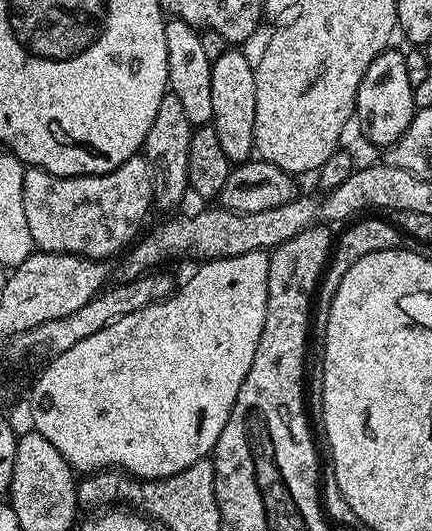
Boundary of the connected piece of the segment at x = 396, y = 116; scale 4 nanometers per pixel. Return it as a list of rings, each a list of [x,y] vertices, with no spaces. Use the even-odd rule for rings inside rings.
[[[388,48],[380,52],[365,68],[365,76],[361,76],[361,84],[355,97],[354,121],[359,121],[358,129],[375,147],[389,148],[409,128],[416,112],[414,90],[409,80],[409,72],[405,68],[406,53],[401,49]]]

